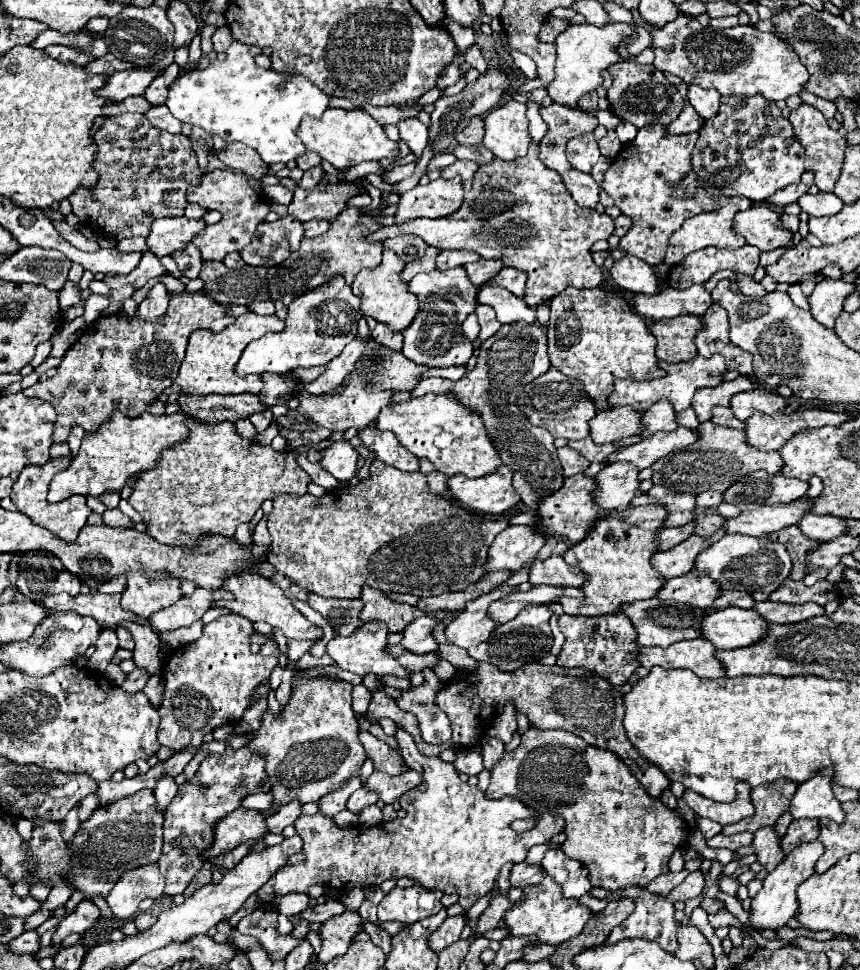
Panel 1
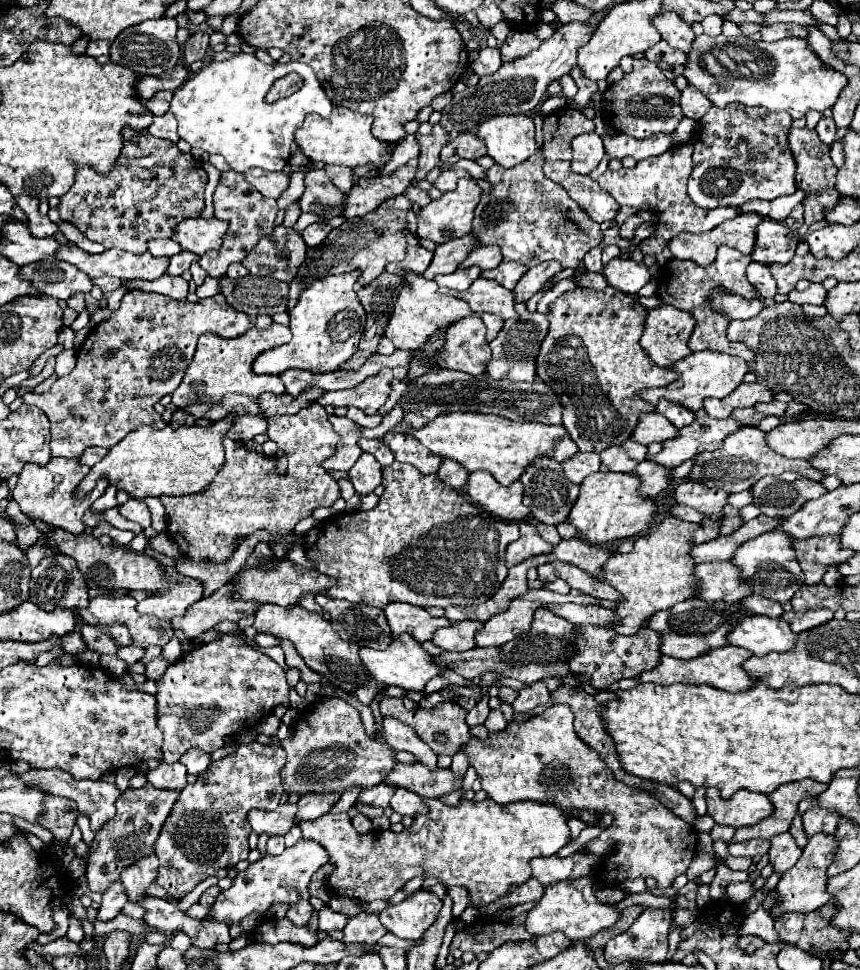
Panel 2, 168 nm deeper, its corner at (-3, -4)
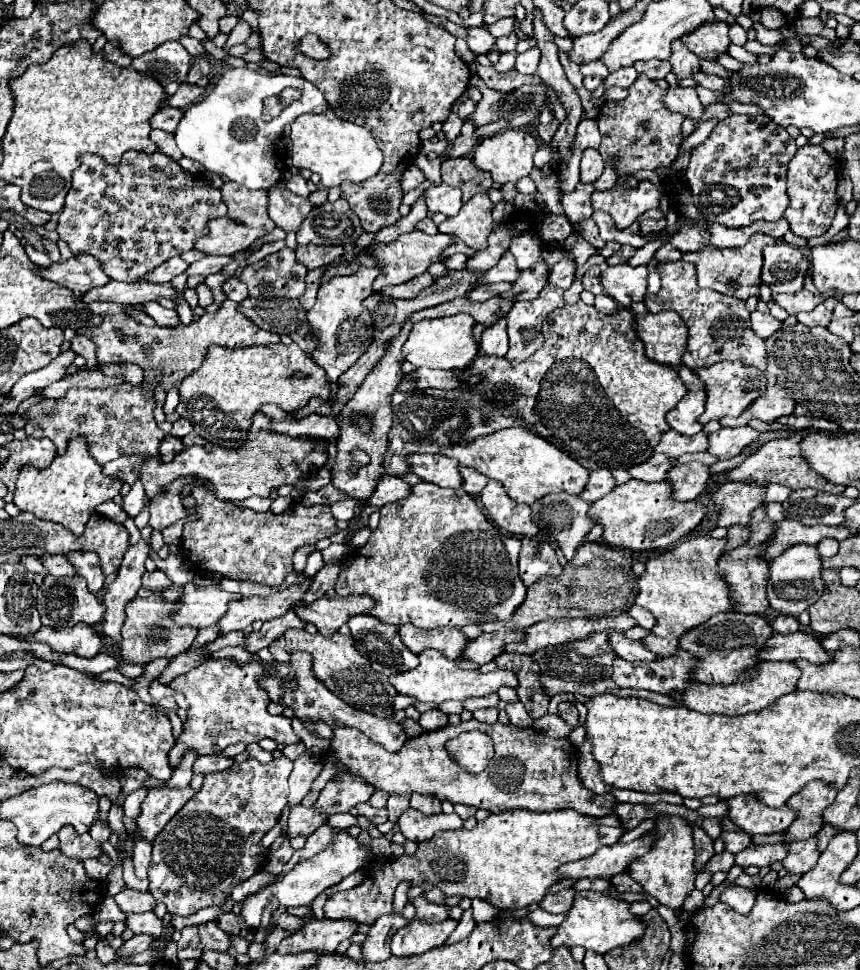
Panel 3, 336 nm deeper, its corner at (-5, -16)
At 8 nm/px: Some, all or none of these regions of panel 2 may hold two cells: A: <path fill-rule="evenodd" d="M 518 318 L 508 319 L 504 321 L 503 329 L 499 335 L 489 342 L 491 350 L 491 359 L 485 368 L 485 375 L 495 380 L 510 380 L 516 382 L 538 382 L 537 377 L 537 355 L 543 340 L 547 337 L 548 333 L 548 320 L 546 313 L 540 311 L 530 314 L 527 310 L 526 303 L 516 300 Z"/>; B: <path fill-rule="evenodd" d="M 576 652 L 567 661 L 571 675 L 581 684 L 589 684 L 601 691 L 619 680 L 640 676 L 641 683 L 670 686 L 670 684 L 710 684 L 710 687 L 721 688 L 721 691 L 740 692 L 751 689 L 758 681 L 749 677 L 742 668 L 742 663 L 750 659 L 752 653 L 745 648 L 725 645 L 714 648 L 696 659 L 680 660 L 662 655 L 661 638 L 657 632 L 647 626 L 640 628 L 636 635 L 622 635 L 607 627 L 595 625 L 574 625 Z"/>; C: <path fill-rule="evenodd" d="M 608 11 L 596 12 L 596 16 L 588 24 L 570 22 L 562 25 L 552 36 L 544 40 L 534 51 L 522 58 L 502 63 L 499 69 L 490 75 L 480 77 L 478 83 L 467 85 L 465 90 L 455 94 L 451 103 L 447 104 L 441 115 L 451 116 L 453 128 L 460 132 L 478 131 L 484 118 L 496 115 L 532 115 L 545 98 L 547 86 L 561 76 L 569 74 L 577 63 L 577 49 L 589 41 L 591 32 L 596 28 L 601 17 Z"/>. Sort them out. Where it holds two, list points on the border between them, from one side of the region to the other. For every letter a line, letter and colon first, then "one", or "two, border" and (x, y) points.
A: one
B: two, border (661, 654), (660, 660), (654, 667), (639, 675)
C: one

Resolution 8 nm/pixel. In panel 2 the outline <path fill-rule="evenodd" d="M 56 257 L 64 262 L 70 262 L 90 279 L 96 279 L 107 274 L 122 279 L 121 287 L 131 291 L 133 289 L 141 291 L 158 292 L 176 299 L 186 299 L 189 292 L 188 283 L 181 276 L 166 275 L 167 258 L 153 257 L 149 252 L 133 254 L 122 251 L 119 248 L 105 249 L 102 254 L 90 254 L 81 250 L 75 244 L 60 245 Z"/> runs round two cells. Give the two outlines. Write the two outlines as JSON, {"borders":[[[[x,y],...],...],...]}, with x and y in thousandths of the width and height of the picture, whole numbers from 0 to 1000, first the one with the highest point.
{"borders":[[[[79,252],[70,253],[65,265],[81,270],[105,288],[124,282],[140,288],[177,290],[193,284],[194,266],[178,265],[173,260],[155,262],[129,256],[119,262],[105,262],[87,252]]],[[[187,285],[185,288],[169,290],[165,288],[142,288],[141,296],[152,300],[184,301],[205,308],[216,308],[220,301],[219,292],[210,285]]]]}

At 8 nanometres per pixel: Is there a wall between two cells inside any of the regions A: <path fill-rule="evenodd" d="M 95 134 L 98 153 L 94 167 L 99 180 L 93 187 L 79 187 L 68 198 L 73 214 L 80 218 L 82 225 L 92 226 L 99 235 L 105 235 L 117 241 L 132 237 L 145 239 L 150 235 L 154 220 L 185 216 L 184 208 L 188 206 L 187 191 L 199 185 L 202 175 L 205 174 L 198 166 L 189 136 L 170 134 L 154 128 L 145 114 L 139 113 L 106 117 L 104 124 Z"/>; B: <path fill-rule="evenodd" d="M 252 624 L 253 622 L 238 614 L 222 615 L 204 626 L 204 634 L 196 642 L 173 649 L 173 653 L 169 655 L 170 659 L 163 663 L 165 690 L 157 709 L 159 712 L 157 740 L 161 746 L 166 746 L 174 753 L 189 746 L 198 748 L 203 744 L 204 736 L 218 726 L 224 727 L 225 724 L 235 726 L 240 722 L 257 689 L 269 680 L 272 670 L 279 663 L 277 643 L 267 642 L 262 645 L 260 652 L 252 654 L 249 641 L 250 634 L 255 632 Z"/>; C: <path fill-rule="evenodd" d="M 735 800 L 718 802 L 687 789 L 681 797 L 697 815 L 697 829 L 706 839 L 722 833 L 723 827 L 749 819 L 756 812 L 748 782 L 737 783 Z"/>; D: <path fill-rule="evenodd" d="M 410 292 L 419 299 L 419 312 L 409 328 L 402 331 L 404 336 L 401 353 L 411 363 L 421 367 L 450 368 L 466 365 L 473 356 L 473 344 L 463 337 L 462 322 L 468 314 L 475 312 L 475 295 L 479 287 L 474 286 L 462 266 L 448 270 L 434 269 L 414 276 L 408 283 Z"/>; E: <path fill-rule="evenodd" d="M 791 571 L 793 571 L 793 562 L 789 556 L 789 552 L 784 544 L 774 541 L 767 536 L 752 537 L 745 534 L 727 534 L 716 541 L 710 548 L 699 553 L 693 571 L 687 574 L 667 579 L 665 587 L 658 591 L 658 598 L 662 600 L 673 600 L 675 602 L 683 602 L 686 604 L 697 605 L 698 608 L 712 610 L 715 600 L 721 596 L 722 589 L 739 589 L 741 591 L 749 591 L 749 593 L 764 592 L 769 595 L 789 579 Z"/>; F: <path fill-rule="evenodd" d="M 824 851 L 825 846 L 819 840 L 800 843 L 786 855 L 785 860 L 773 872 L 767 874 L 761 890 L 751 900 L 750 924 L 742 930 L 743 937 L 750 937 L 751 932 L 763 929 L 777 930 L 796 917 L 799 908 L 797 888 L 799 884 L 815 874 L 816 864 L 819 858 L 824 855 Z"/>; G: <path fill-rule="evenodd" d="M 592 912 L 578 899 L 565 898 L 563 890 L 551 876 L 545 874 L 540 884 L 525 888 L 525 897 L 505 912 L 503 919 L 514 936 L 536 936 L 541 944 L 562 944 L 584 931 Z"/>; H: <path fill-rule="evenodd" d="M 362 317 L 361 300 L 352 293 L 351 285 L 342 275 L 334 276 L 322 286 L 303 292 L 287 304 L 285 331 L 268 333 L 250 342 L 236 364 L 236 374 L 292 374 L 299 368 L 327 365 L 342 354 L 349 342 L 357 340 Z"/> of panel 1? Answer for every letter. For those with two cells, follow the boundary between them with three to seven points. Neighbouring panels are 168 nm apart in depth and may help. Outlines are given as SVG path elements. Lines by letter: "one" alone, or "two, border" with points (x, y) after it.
A: one
B: one
C: two, border (697, 817), (712, 819), (722, 827)
D: one
E: two, border (693, 571), (707, 572), (722, 588)
F: one
G: one
H: one

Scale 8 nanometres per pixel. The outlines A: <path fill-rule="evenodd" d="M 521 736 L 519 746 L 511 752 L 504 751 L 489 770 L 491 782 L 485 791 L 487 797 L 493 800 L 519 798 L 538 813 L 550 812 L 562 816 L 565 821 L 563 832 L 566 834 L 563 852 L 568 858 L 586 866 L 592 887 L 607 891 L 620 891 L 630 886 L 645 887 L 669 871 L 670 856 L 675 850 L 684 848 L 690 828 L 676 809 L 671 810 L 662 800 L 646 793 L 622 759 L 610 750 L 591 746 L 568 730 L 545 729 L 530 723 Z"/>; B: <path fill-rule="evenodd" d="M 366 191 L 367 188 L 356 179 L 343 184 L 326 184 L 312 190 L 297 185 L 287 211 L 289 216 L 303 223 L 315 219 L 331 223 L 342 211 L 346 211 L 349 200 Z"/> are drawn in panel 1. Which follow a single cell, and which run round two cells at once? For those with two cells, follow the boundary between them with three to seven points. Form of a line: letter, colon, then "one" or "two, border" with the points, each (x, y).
A: one
B: one

